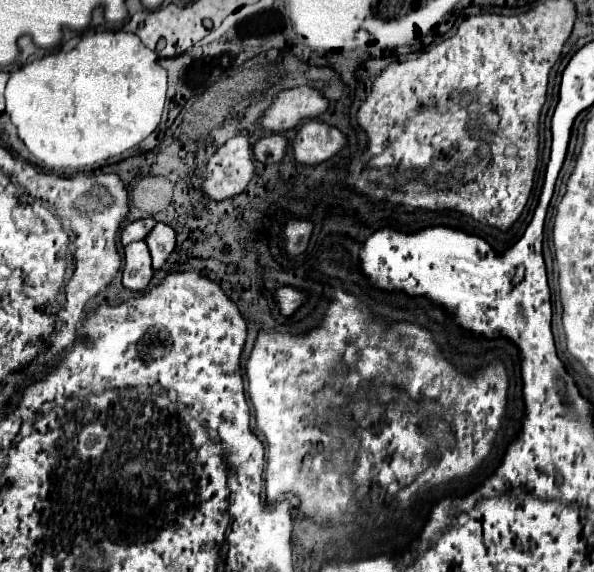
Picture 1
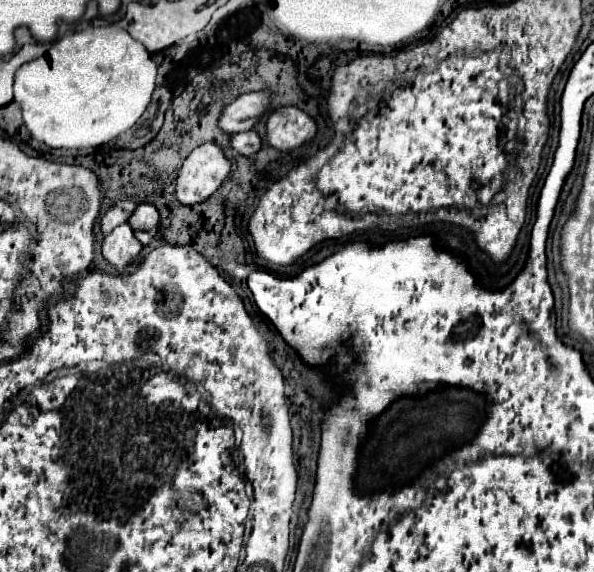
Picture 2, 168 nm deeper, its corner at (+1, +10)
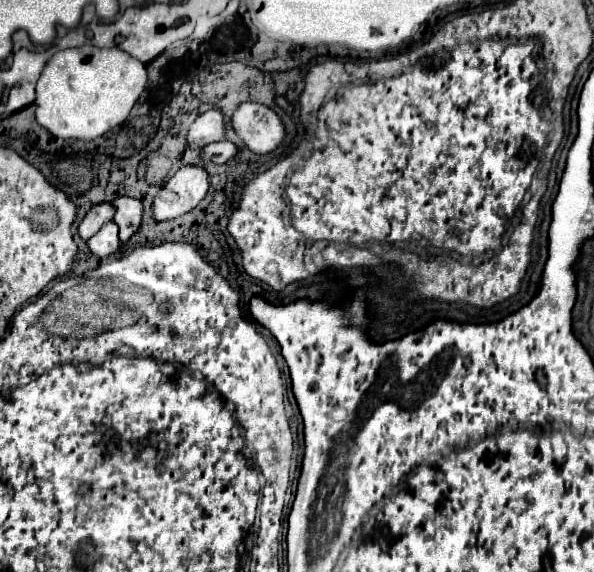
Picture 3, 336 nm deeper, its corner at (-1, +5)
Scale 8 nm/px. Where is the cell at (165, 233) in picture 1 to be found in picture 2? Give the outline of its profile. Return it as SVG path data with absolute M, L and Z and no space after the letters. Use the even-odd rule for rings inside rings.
M142 203L138 205L138 209L132 213L132 217L128 219L130 227L134 229L134 235L138 237L138 241L142 245L148 245L156 233L158 233L158 227L160 227L160 213L154 205L150 203Z

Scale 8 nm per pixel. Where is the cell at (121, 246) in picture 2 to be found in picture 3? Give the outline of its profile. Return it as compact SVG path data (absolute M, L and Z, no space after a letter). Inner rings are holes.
M106 222L92 238L86 240L88 248L92 254L98 258L106 258L114 254L120 248L120 238L118 238L118 226L114 222Z

